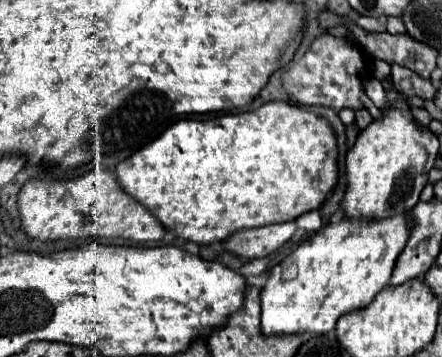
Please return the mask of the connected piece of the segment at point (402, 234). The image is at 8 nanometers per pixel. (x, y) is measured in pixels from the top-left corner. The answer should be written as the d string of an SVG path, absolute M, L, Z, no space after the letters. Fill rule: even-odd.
M396 215L390 219L334 219L330 225L322 227L314 237L304 241L292 255L288 255L280 265L268 273L268 281L260 291L262 301L262 335L326 335L336 327L336 321L342 315L354 313L366 307L382 289L388 285L396 257L404 249L410 233L410 217ZM296 265L296 277L284 279L282 273L286 267Z

